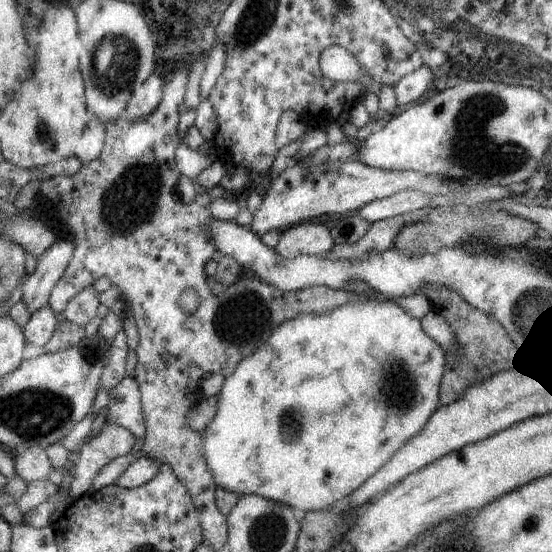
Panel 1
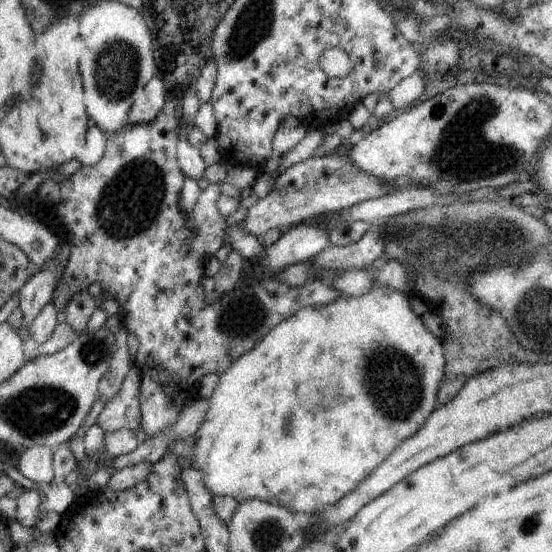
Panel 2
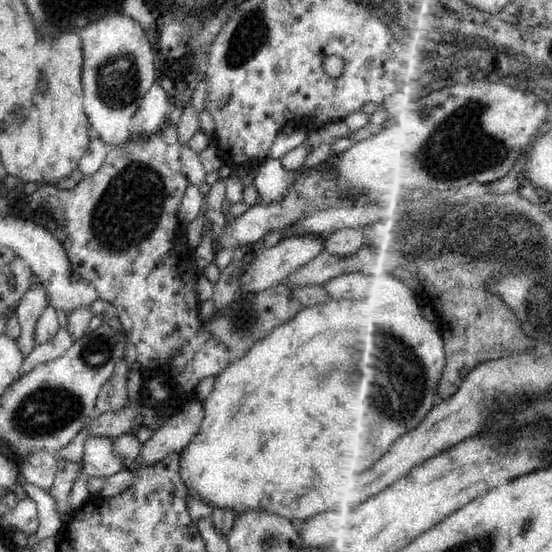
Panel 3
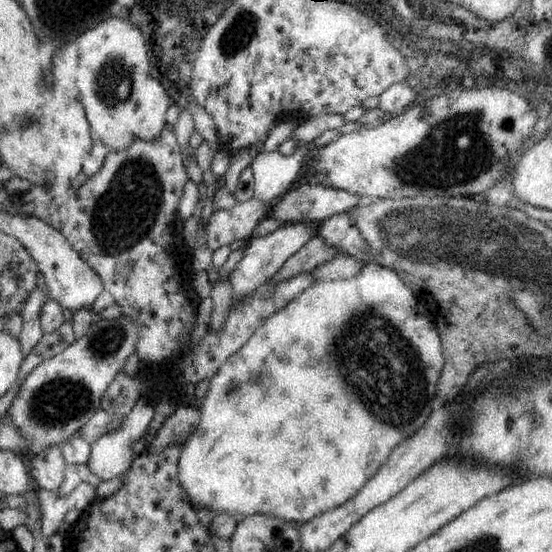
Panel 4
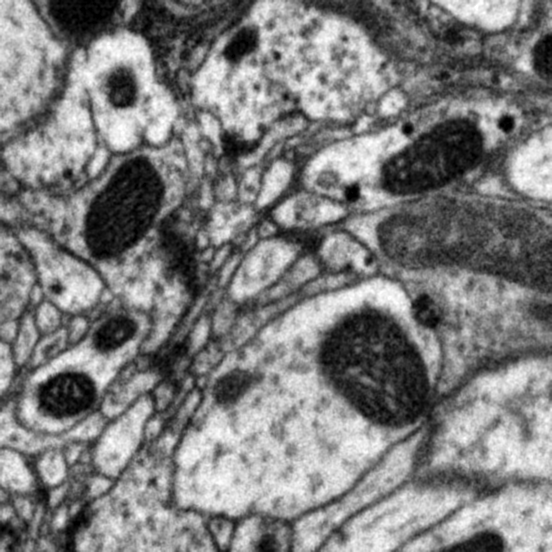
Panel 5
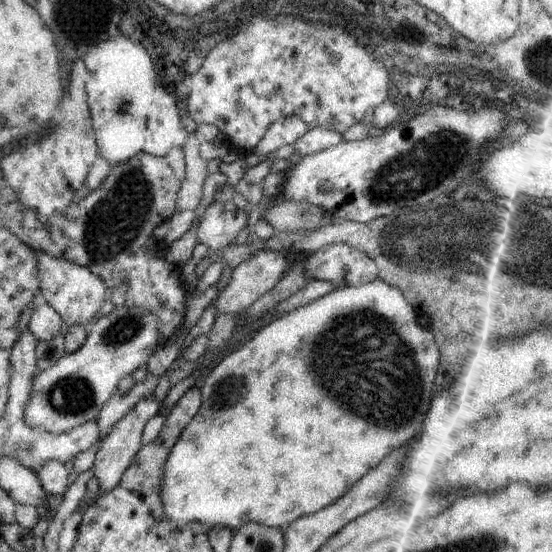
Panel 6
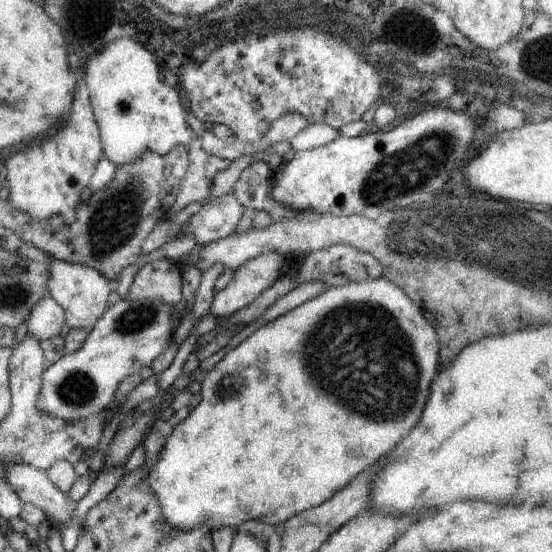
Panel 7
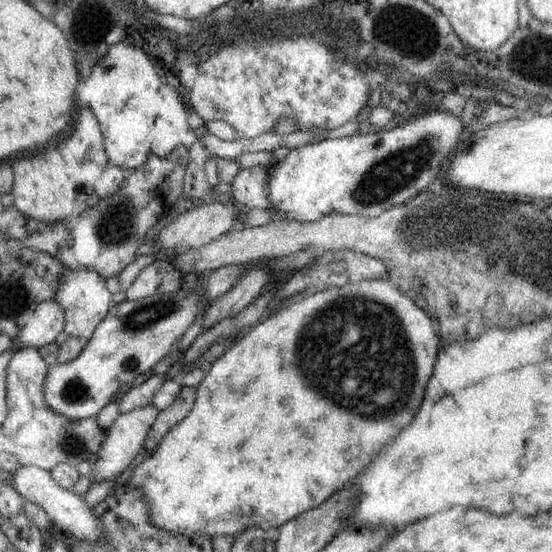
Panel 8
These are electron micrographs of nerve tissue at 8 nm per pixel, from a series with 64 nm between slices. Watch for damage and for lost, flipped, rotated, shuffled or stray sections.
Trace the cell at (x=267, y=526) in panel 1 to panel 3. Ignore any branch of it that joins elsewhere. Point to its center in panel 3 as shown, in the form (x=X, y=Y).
(x=259, y=541)

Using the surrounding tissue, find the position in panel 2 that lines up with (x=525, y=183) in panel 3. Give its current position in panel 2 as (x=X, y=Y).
(x=524, y=188)

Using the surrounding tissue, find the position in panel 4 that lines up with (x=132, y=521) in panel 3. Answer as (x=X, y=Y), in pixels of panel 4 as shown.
(x=135, y=520)

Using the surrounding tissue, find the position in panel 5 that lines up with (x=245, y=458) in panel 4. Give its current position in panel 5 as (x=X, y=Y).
(x=244, y=455)

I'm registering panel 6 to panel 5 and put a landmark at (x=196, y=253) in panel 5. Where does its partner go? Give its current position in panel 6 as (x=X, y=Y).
(x=194, y=258)

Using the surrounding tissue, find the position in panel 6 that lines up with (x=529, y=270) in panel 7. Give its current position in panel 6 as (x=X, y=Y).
(x=531, y=265)

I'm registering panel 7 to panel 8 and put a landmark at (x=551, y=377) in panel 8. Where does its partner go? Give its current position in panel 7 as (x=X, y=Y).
(x=550, y=372)

